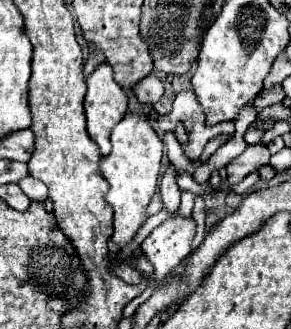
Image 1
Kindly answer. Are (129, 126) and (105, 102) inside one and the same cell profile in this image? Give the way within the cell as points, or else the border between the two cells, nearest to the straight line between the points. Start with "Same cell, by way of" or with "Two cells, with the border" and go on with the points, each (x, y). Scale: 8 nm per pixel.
Two cells, with the border (101, 156), (108, 156), (111, 153), (110, 135), (112, 134), (112, 129), (126, 116), (127, 112)

